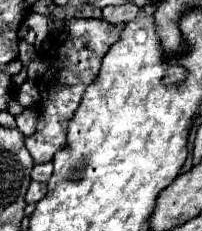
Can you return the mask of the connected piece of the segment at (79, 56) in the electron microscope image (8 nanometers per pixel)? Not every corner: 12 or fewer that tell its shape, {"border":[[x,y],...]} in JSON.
{"border":[[70,20],[40,82],[36,164],[66,146],[68,122],[124,24]]}

